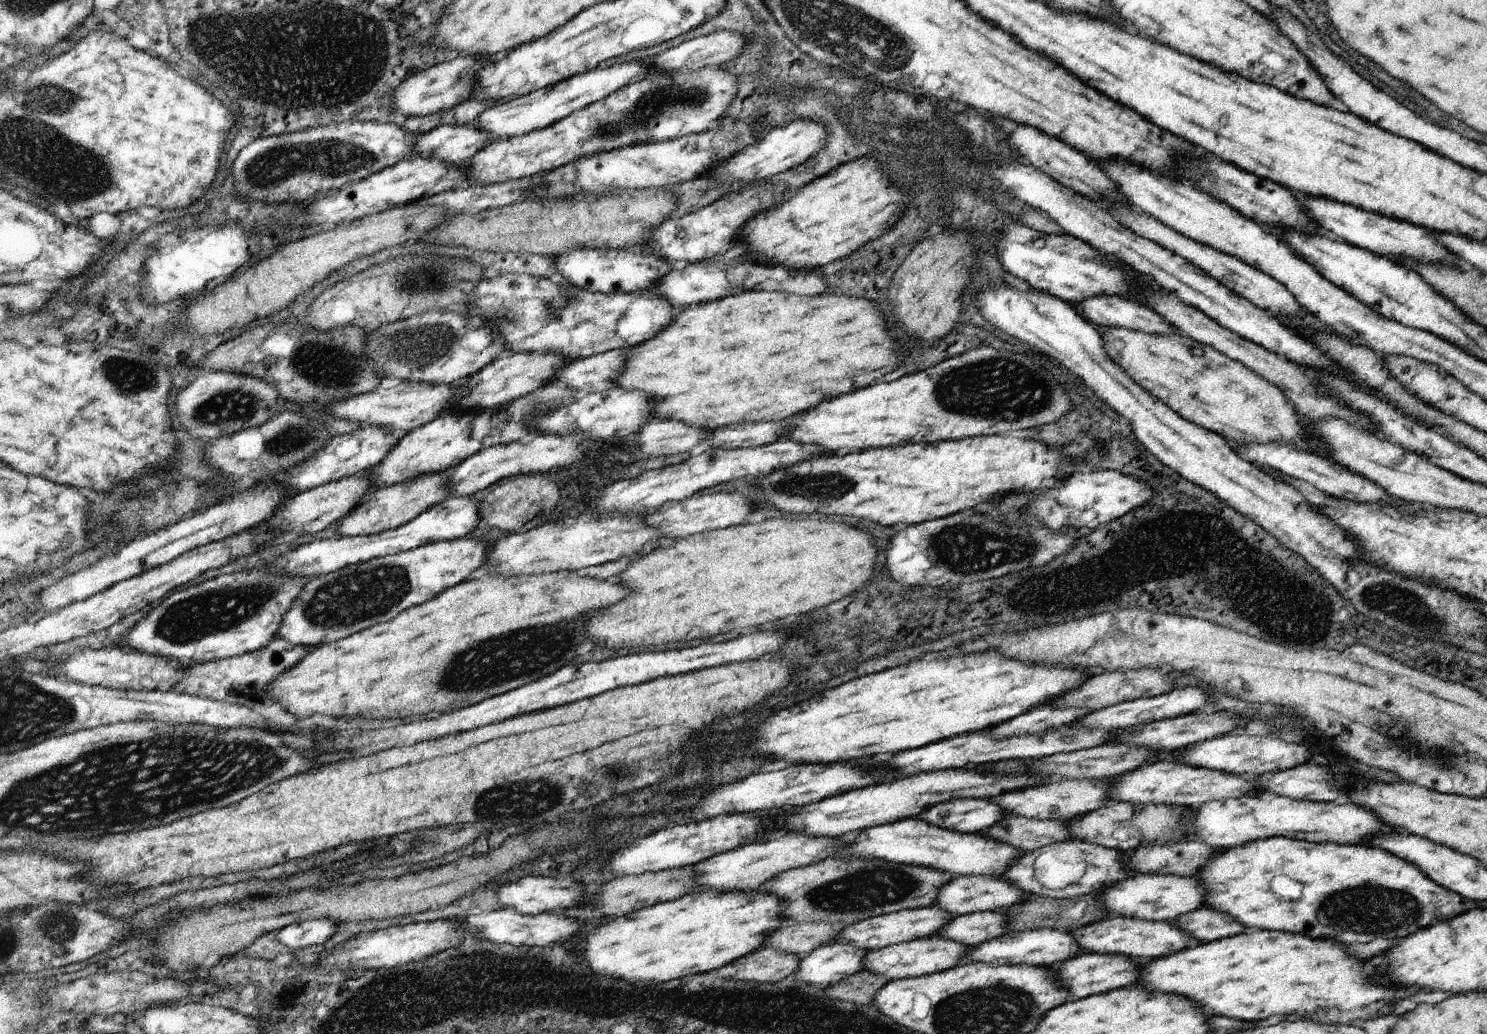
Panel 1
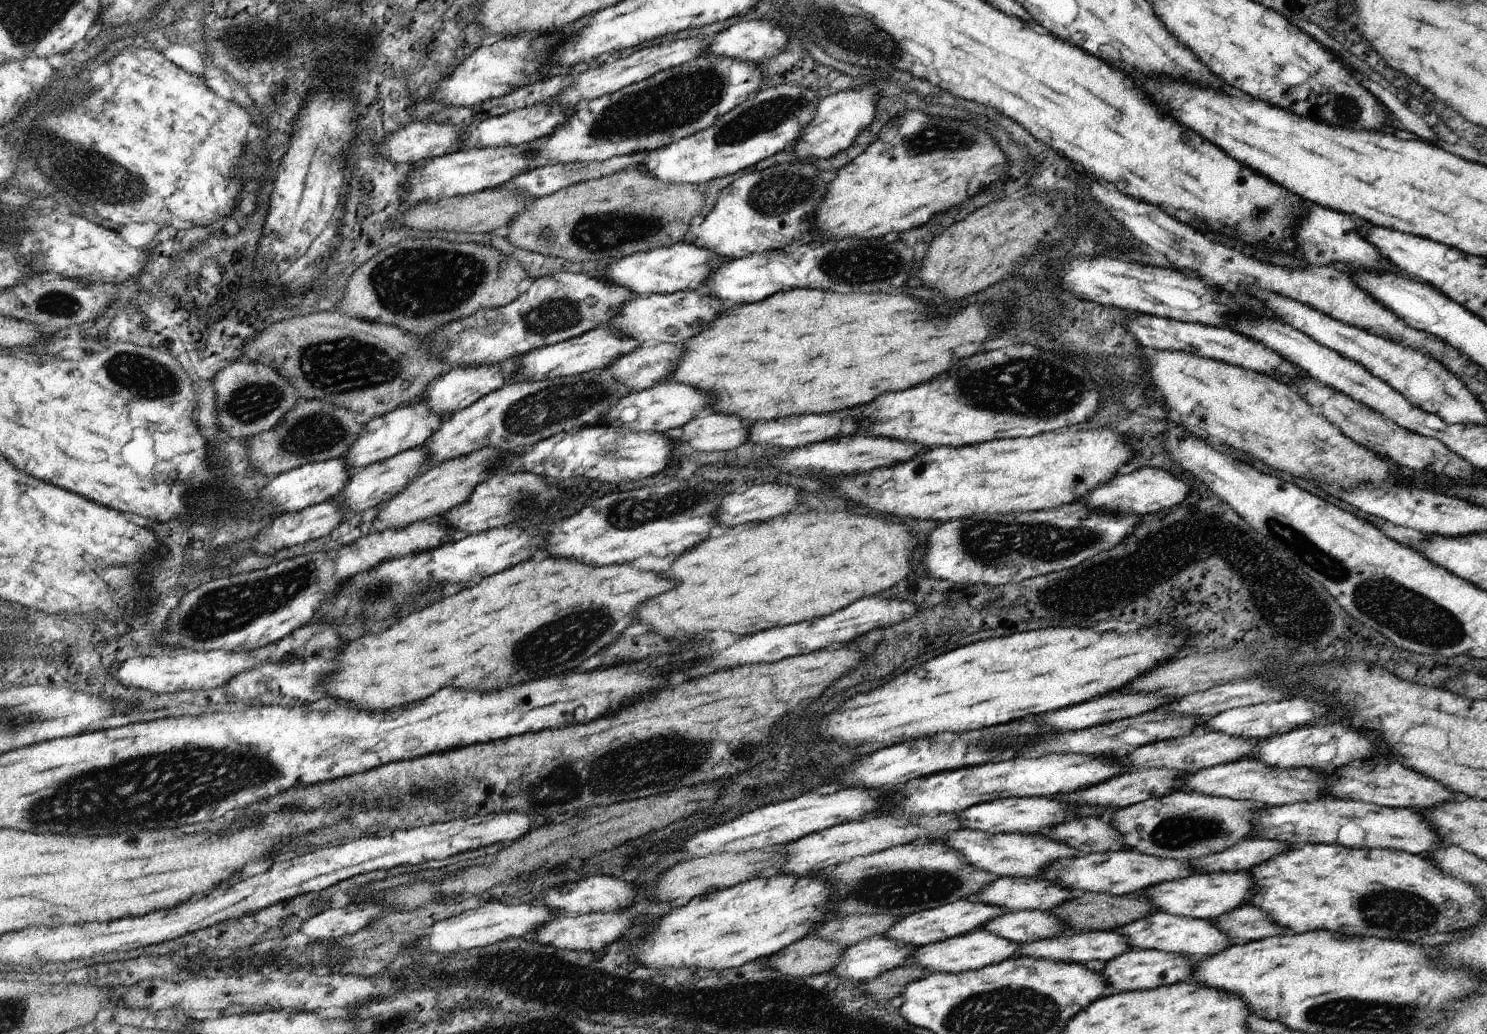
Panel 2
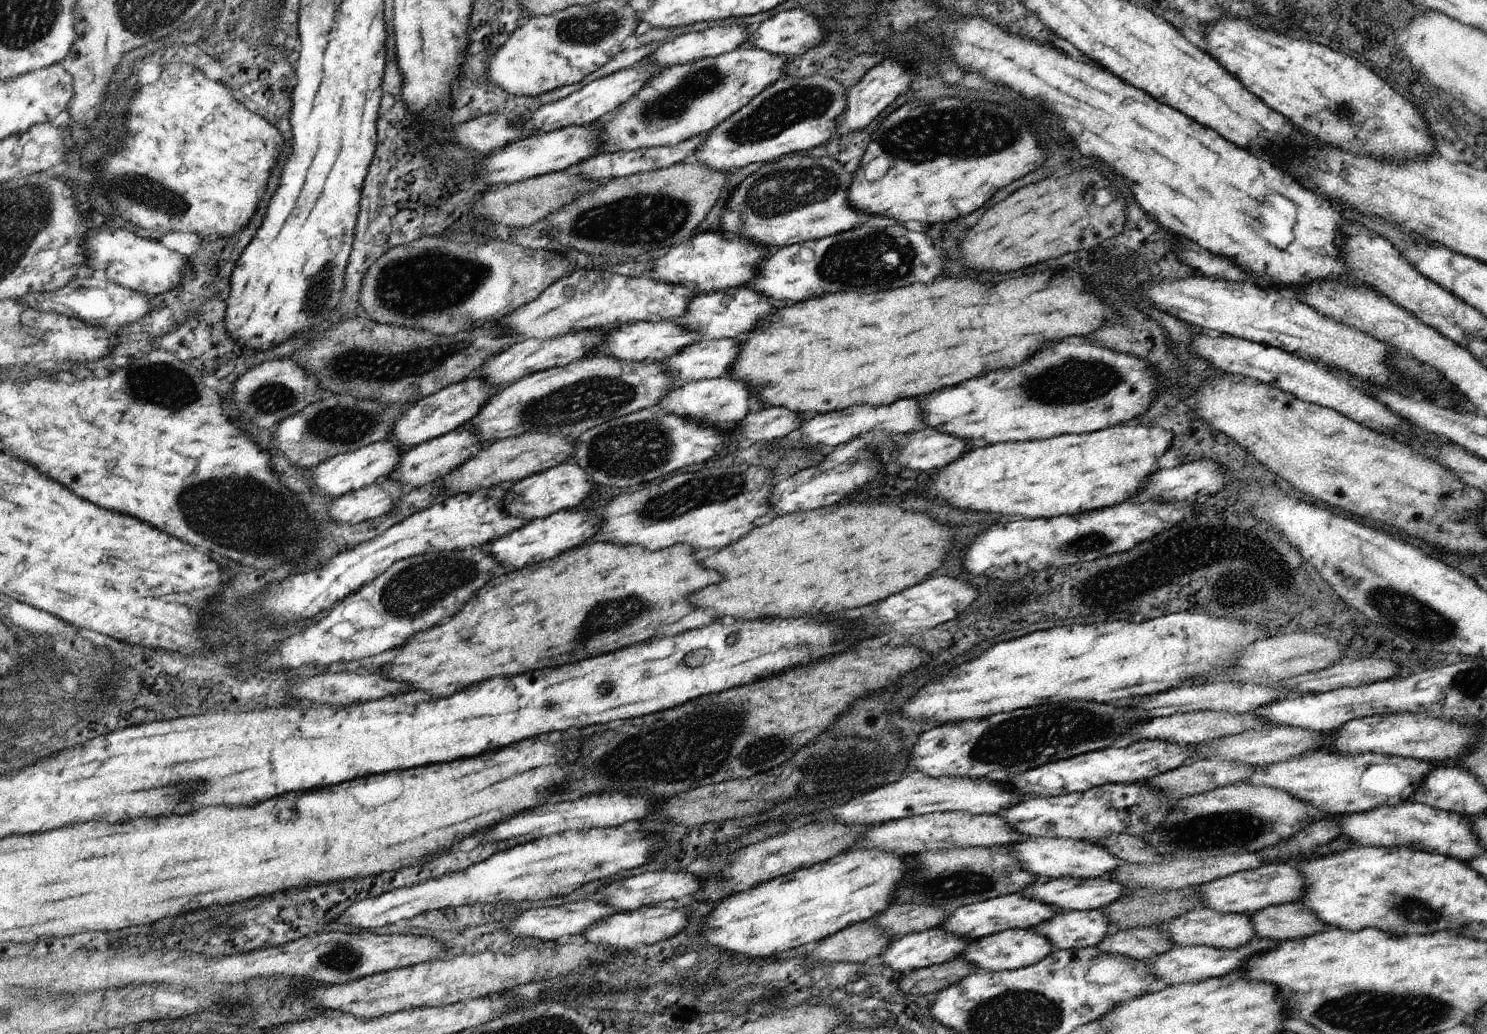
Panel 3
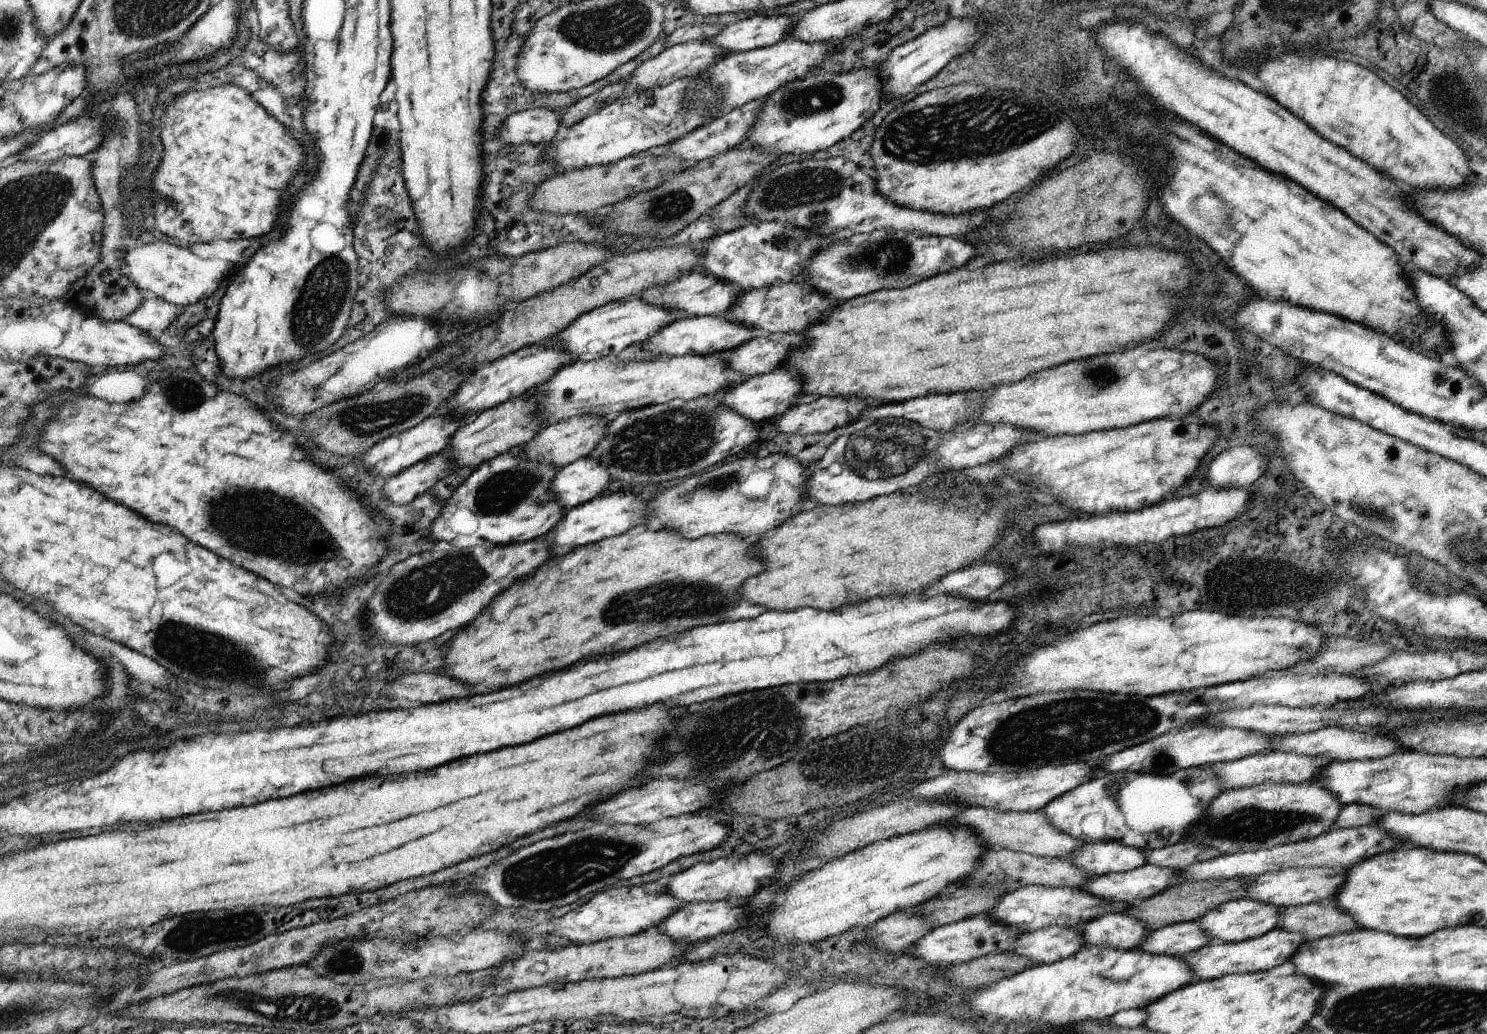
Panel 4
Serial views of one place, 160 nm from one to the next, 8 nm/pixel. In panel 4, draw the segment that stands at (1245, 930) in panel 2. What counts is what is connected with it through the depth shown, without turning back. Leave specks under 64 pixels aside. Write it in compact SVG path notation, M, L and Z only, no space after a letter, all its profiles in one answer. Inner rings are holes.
M1333 899L1316 903L1284 907L1281 910L1279 928L1296 933L1298 930L1304 940L1328 937L1346 933L1359 928L1358 924L1339 907Z

